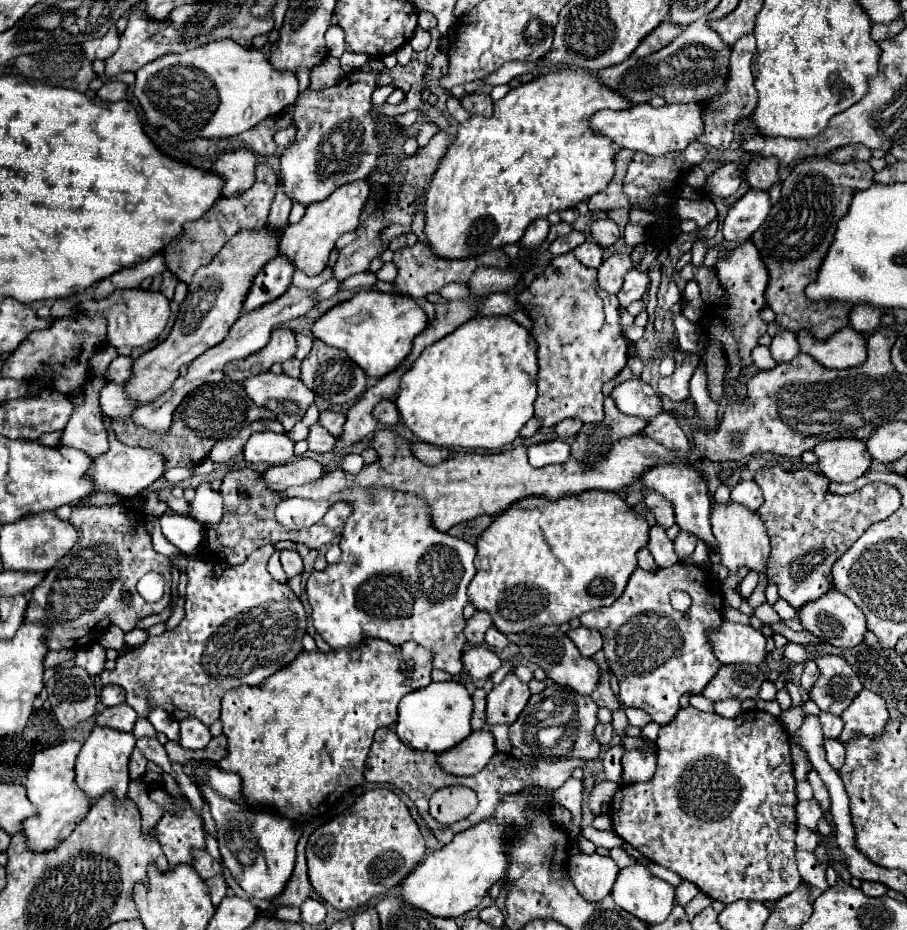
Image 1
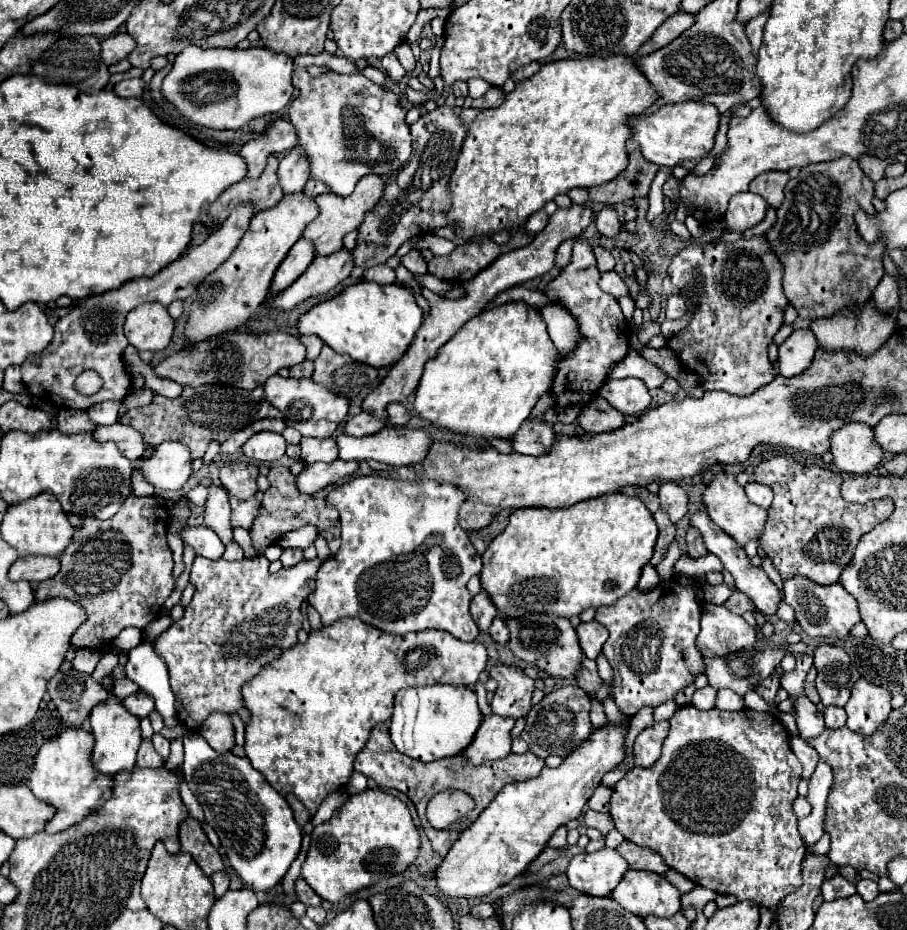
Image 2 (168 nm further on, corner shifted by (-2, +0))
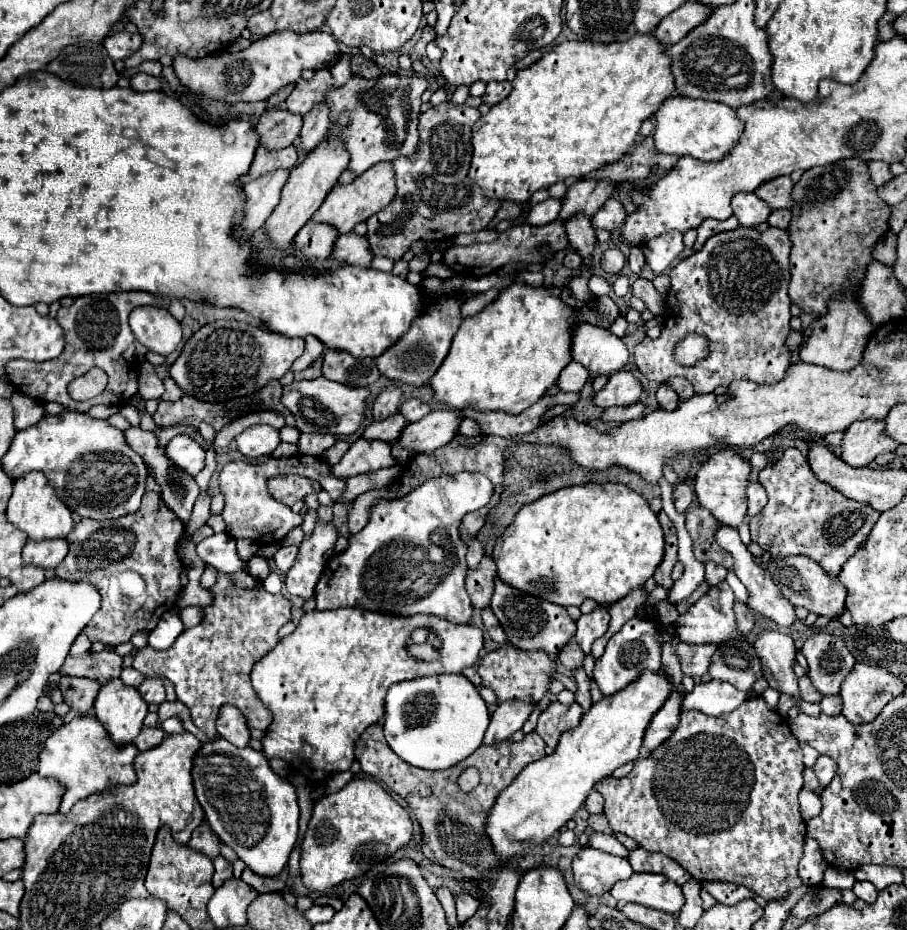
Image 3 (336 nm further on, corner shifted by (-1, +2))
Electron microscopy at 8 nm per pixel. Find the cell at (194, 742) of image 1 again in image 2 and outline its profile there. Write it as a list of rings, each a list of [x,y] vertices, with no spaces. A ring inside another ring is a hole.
[[[212,714],[200,724],[198,734],[212,746],[216,752],[228,752],[234,746],[234,726],[228,714]]]

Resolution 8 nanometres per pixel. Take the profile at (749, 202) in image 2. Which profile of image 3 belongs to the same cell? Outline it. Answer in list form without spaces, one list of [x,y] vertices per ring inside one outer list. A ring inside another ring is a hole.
[[[735,194],[731,204],[741,226],[759,226],[761,222],[767,222],[771,214],[771,208],[755,194]]]

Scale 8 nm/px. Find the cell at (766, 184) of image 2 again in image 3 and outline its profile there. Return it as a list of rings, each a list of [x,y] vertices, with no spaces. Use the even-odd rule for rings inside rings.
[[[779,176],[771,182],[765,182],[763,186],[759,186],[755,190],[755,194],[765,200],[769,204],[769,208],[773,210],[781,210],[781,208],[791,208],[793,200],[791,200],[791,190],[793,190],[793,182],[789,176]]]

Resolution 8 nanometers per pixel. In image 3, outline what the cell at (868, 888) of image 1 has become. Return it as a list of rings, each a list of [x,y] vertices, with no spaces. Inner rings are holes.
[[[855,882],[851,890],[855,892],[857,898],[861,898],[861,900],[865,900],[869,904],[875,902],[875,898],[877,898],[877,888],[871,882]]]

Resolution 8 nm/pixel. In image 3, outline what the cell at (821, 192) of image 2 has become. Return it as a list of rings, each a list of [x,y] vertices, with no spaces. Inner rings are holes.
[[[847,158],[827,166],[815,166],[803,172],[801,180],[793,188],[793,218],[789,224],[789,236],[793,242],[791,250],[791,300],[803,310],[815,316],[827,312],[829,298],[837,296],[851,278],[857,284],[865,278],[865,268],[873,260],[871,252],[877,240],[889,230],[889,206],[877,196],[877,186],[869,178],[867,162],[861,158]]]

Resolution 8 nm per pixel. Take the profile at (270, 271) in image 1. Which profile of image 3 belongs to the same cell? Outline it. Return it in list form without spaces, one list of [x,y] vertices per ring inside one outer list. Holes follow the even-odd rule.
[[[309,220],[295,236],[297,258],[305,260],[307,266],[325,260],[331,254],[337,236],[339,232],[335,230],[335,226],[327,226],[327,224]]]

